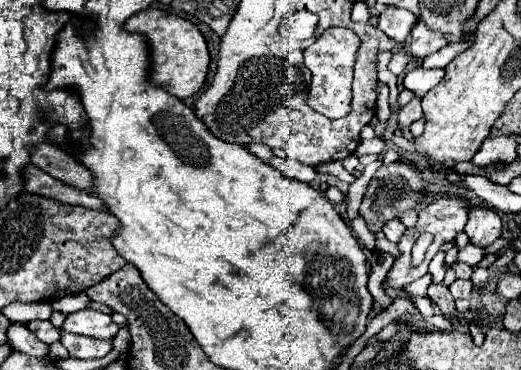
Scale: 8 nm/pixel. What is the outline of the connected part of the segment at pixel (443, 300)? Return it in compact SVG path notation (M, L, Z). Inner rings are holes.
M430 284L428 288L428 298L432 300L434 306L438 306L442 310L444 316L454 316L456 314L456 306L454 306L454 298L450 294L450 290L444 284Z

